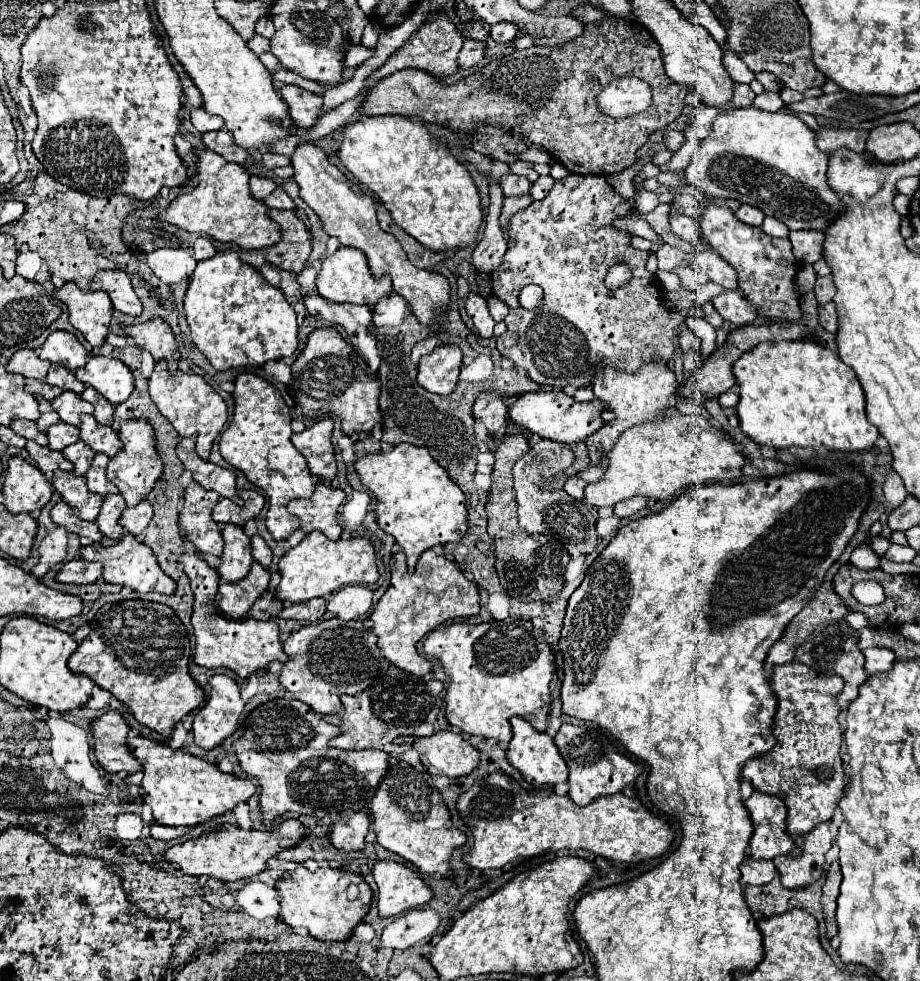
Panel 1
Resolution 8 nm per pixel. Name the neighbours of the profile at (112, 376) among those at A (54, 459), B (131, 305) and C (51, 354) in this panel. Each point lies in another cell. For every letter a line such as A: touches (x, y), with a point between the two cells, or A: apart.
A: apart
B: apart
C: touches (83, 365)

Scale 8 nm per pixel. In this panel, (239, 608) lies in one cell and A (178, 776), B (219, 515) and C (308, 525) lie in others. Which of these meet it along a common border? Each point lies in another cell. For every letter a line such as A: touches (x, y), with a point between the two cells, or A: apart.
A: apart
B: apart
C: apart

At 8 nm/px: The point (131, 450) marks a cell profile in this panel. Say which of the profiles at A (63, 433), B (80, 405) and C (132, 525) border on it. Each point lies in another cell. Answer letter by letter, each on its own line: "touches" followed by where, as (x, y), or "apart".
A: apart
B: apart
C: touches (137, 503)

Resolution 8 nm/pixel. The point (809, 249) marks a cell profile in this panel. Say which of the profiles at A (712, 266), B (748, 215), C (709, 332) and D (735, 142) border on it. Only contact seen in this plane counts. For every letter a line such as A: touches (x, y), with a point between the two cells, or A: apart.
A: apart
B: apart
C: apart
D: touches (808, 229)

